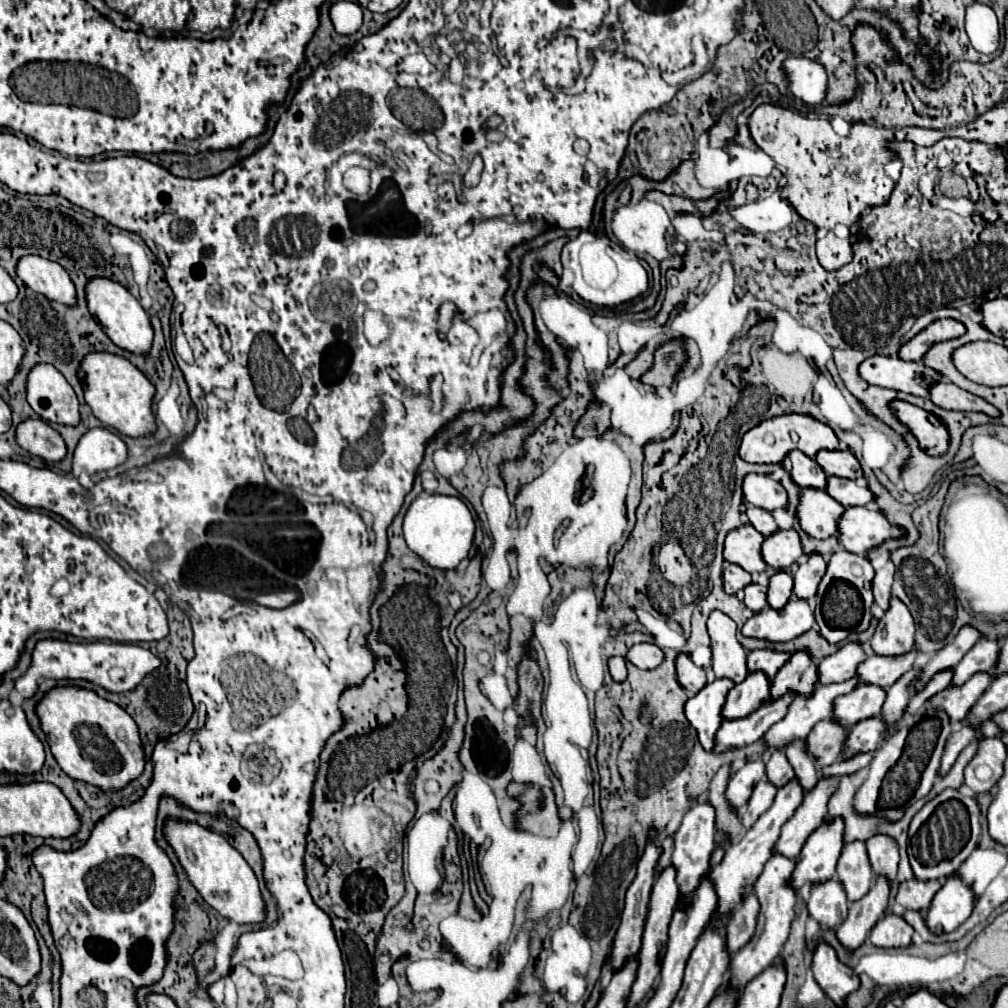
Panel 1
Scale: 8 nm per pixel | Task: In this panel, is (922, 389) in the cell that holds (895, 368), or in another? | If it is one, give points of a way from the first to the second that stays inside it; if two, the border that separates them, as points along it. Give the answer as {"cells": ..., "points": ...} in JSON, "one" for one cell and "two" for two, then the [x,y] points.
{"cells":"one","points":[[908,383]]}

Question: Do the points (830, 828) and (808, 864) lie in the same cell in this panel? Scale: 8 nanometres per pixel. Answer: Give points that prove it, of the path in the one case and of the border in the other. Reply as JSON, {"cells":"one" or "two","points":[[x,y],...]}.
{"cells":"one","points":[[822,855]]}

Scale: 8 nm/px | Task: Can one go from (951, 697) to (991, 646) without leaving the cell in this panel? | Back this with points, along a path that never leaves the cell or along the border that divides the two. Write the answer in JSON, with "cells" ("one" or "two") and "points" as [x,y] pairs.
{"cells":"two","points":[[952,684],[962,685],[963,683],[965,683],[965,681],[968,681],[975,673],[987,672],[993,674]]}

